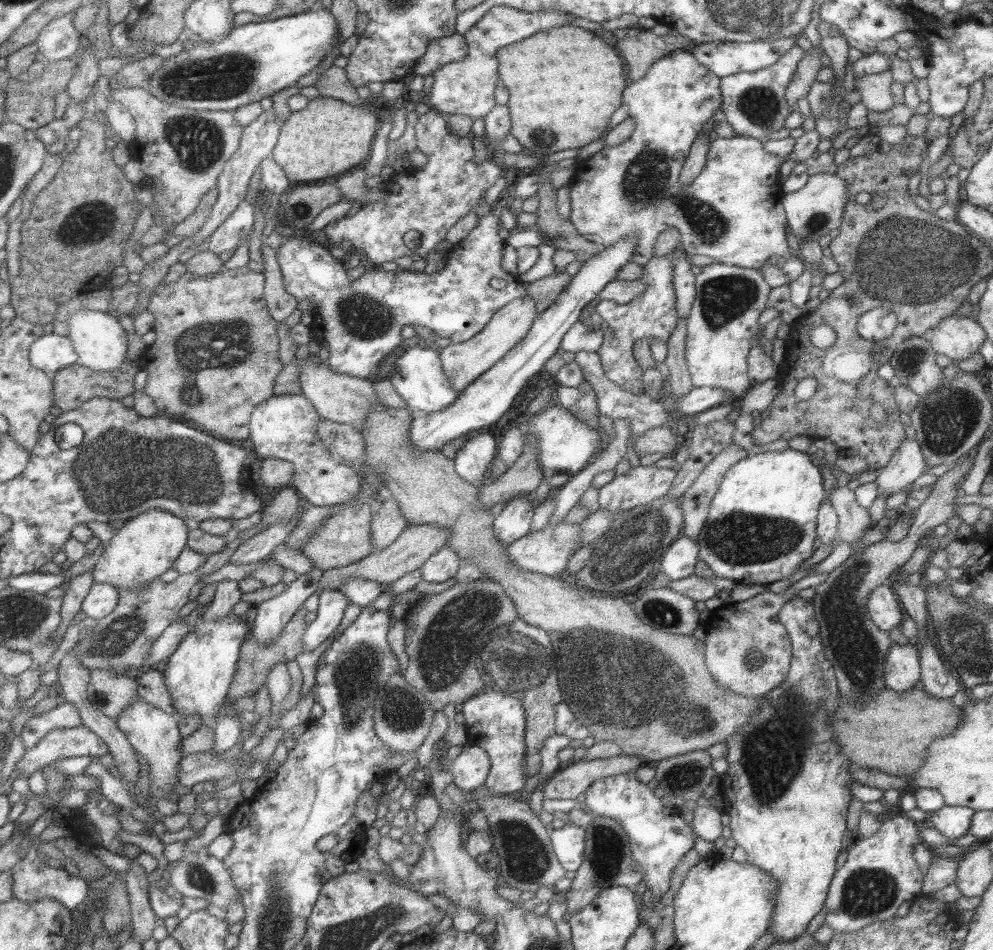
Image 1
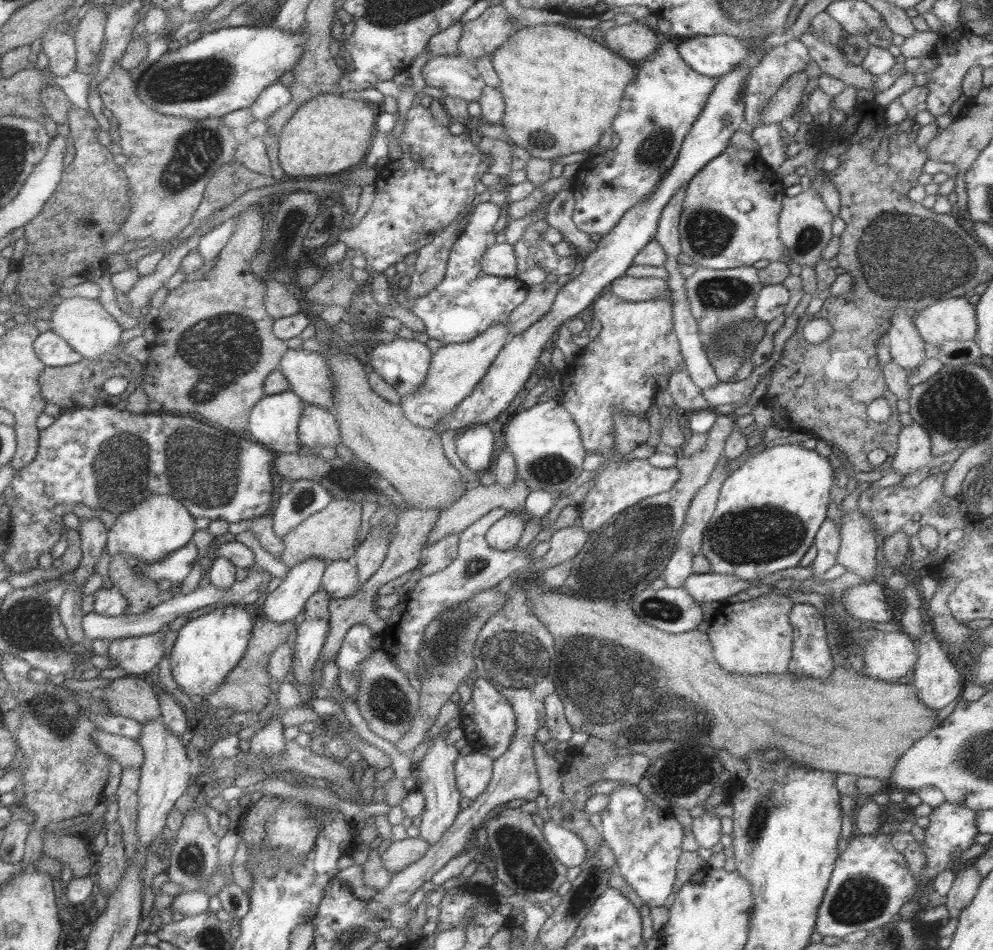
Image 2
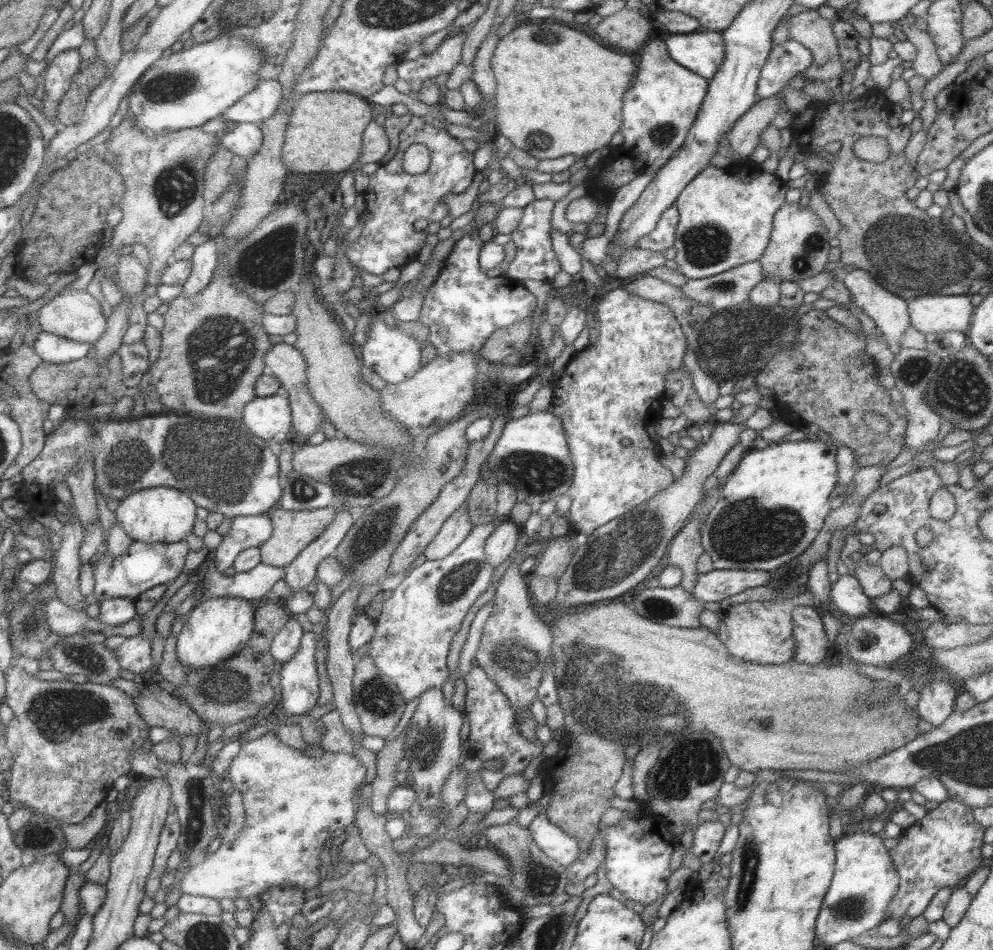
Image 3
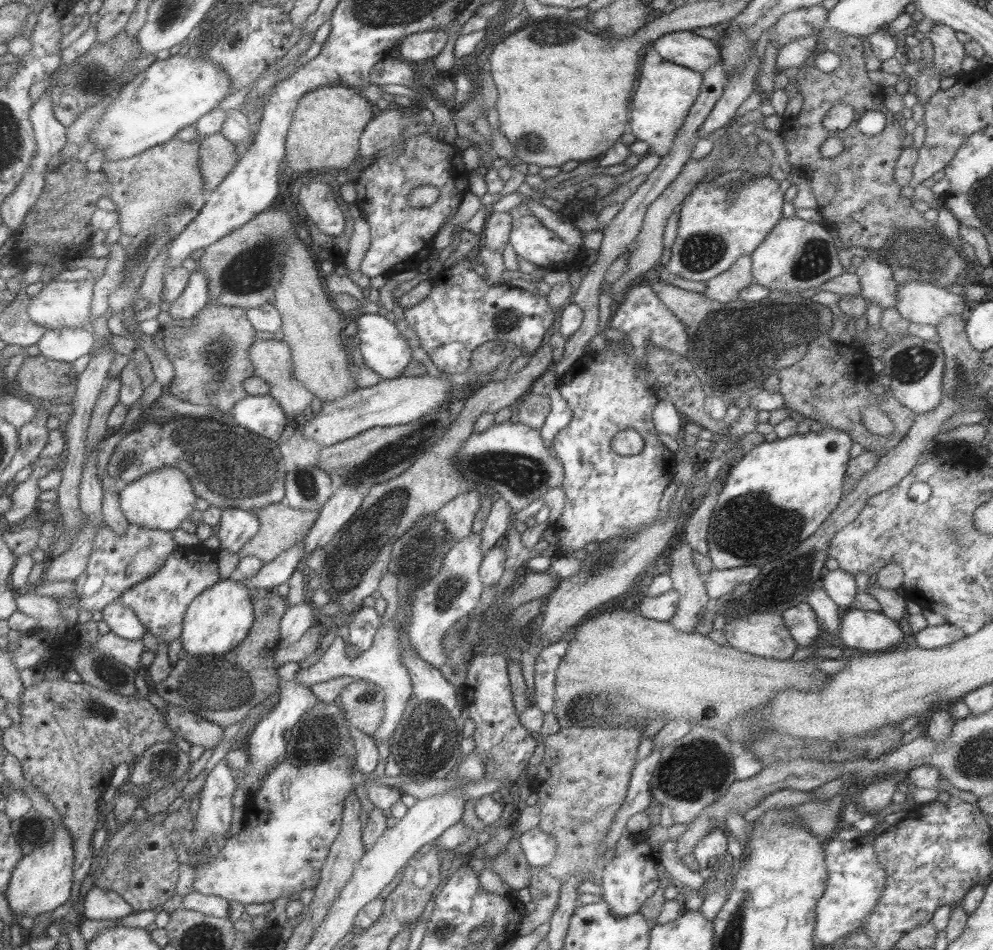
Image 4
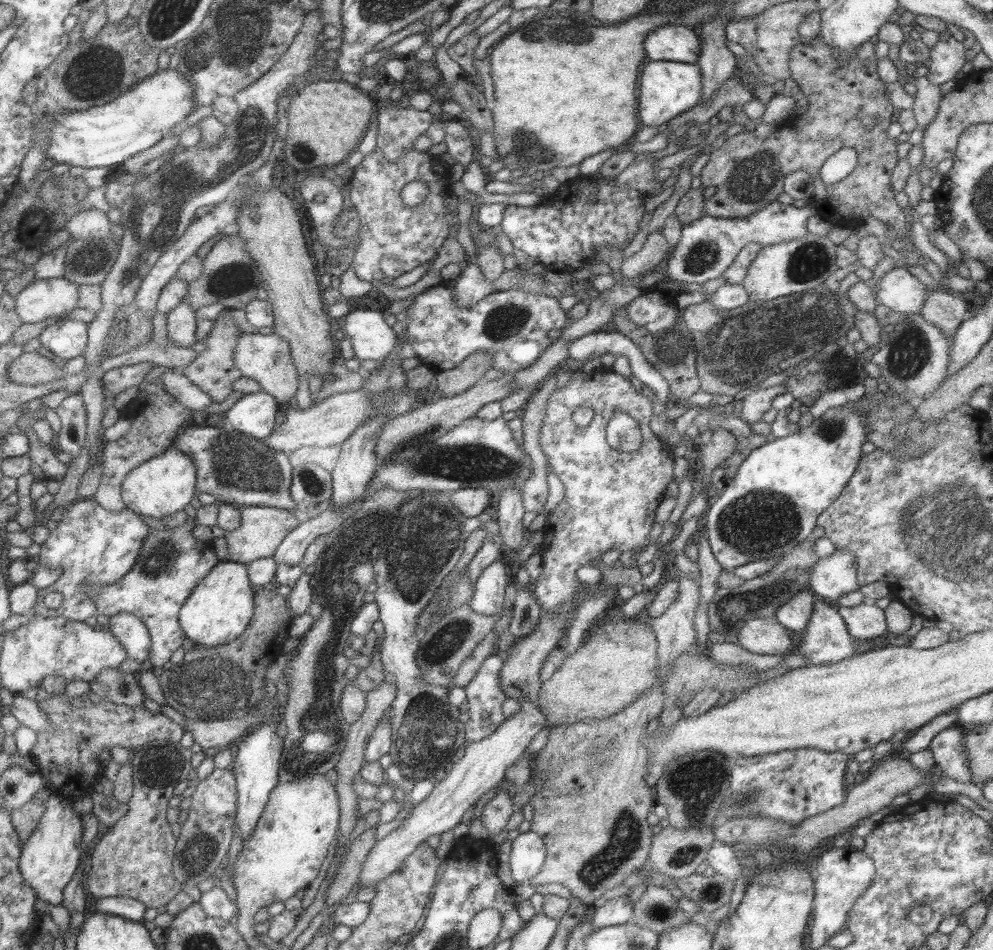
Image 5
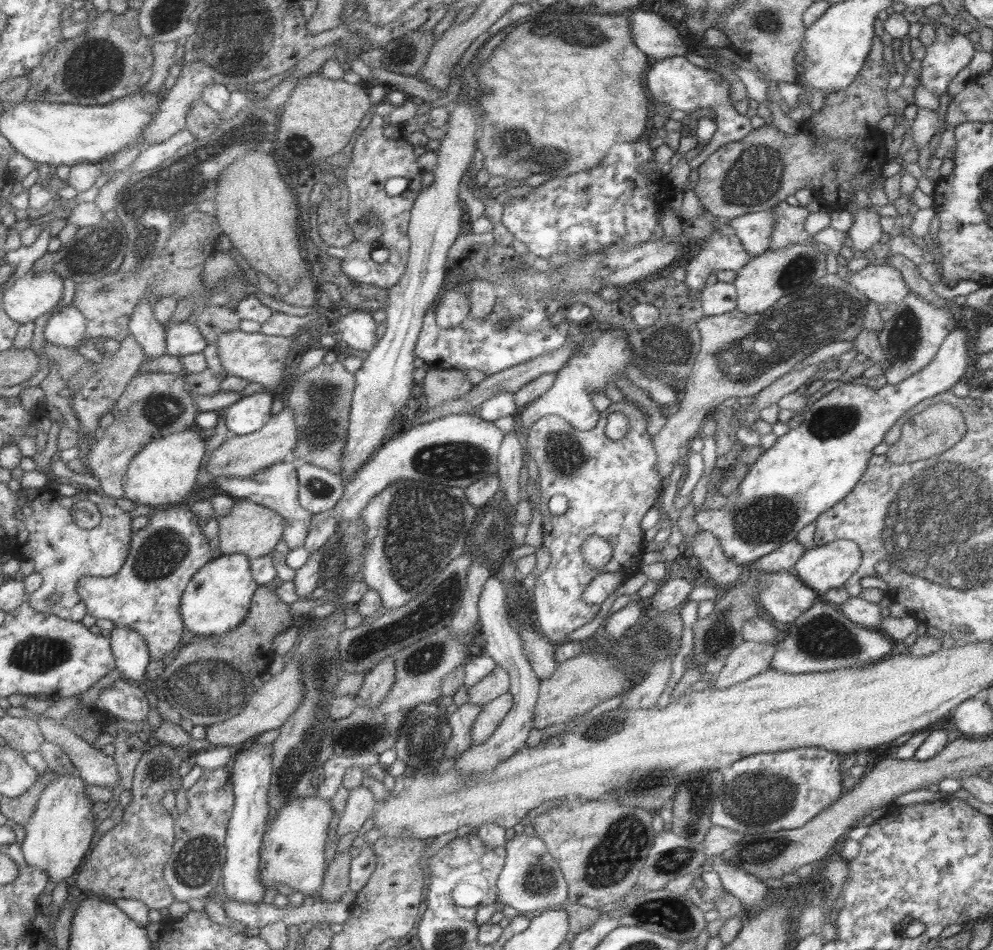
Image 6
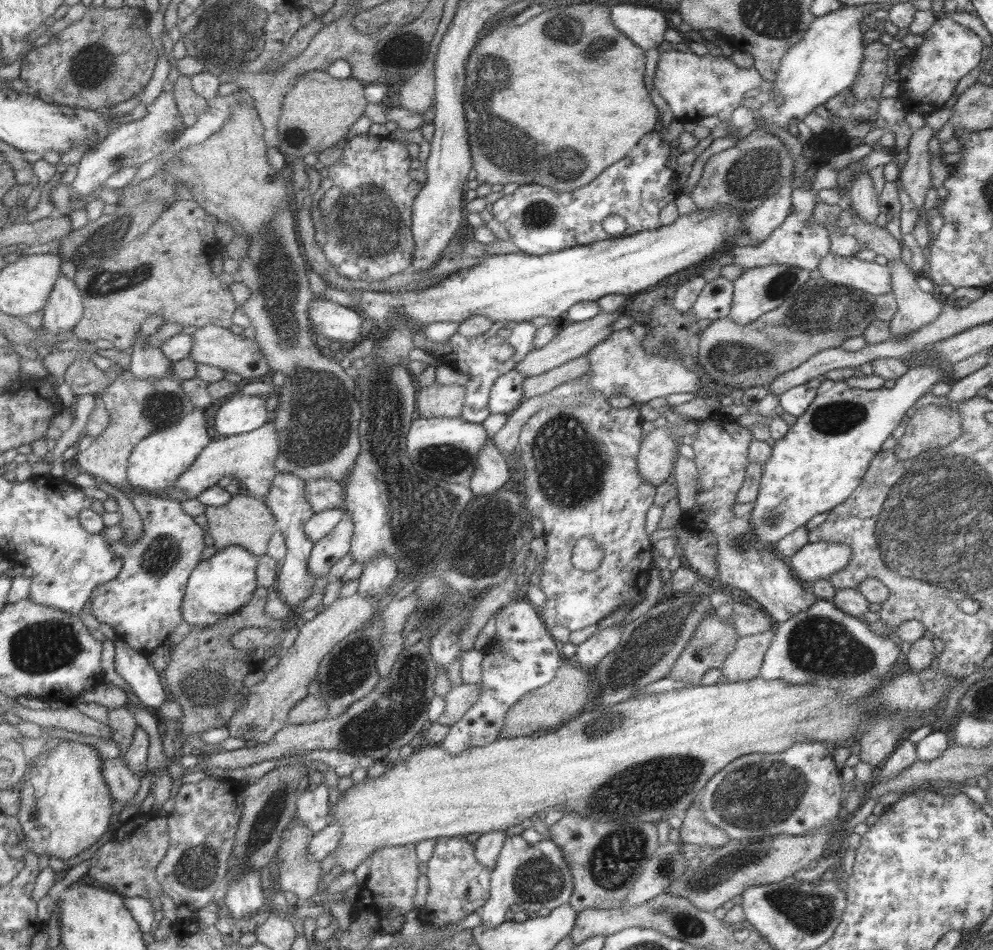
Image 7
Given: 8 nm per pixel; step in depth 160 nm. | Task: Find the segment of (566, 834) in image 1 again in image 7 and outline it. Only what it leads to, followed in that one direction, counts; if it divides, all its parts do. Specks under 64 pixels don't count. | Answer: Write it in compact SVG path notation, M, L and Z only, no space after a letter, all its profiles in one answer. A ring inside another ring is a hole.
M506 835L501 850L499 851L494 868L490 874L490 891L486 901L480 906L478 915L481 917L483 926L493 928L502 922L505 922L505 914L509 908L516 908L518 911L525 910L531 916L539 910L551 910L556 906L567 904L572 893L572 876L569 872L567 863L564 861L560 848L549 838L548 840L539 840L530 845L521 835Z

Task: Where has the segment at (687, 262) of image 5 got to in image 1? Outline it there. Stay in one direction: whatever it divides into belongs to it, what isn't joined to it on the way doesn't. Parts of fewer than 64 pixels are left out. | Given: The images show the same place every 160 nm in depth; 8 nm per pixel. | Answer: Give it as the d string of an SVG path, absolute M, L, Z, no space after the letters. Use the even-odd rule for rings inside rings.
M676 49L655 60L643 78L629 82L623 90L623 102L629 106L628 118L635 121L627 140L617 146L604 147L594 156L576 162L577 171L570 185L568 220L583 238L604 247L613 246L620 238L636 236L630 261L639 266L644 266L654 254L656 236L666 228L675 227L680 232L681 248L689 256L702 254L724 265L759 270L767 258L774 255L785 259L781 270L791 283L803 272L803 265L797 257L791 257L793 252L785 240L784 192L779 183L779 167L784 162L765 152L761 142L755 138L737 135L731 138L713 137L703 170L688 185L678 182L681 167L696 140L696 134L721 109L721 101L720 78L697 63L689 50Z

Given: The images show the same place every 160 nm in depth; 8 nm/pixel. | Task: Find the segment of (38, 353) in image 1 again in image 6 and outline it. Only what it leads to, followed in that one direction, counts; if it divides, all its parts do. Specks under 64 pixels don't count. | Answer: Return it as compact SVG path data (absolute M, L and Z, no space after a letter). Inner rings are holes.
M72 304L63 309L55 307L44 327L44 339L55 346L76 348L79 340L85 338L86 318Z

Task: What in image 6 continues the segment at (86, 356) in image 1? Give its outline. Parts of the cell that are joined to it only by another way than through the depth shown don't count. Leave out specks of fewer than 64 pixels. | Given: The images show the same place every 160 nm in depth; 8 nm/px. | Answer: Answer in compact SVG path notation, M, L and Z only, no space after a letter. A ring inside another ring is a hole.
M30 268L5 290L2 309L22 327L29 325L37 316L58 306L63 281L54 271L32 271Z

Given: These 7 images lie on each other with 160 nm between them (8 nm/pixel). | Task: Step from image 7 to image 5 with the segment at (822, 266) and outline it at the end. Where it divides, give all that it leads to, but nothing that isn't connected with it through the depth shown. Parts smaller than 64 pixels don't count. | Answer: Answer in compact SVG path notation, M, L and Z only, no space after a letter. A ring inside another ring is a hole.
M902 267L887 271L873 290L877 302L900 315L920 313L927 298L927 287Z

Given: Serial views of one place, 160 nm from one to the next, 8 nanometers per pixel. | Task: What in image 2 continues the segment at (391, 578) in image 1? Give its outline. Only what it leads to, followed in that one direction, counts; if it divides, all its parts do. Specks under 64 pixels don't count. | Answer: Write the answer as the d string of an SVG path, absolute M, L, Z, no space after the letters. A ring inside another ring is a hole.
M517 478L516 480L517 482L515 482L515 484L511 484L511 486L507 486L507 488L497 486L497 484L491 486L469 486L460 499L453 503L453 505L450 505L449 508L443 509L441 514L437 516L437 522L433 524L431 532L427 534L427 544L425 544L425 548L435 543L438 539L441 539L441 537L459 535L459 533L467 529L469 525L479 520L482 516L485 516L485 514L492 509L502 508L505 509L506 512L513 511L523 513L523 502L526 500L528 490L527 486L523 484L523 480Z

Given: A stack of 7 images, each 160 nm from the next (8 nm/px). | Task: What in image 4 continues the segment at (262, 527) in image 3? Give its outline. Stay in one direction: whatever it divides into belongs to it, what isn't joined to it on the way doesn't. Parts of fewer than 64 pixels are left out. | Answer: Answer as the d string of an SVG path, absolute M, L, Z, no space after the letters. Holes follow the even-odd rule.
M223 508L219 520L217 539L221 551L238 554L243 545L259 531L257 516L251 511L237 508Z

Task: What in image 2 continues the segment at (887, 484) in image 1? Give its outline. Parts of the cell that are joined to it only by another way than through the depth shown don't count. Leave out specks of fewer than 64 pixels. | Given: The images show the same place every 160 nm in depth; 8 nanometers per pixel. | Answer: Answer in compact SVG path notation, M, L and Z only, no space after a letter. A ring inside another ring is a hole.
M916 422L902 426L898 434L894 459L888 470L904 477L920 468L939 467L941 462L935 462L931 454L929 437L924 427L919 426Z

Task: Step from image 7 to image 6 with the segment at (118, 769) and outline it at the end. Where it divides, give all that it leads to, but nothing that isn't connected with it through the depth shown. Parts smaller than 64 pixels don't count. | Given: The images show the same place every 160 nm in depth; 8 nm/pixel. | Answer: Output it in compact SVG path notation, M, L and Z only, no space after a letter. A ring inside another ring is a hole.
M10 706L6 708L6 715L15 718L32 718L39 727L41 731L43 740L45 742L51 742L55 746L59 746L64 752L65 757L71 761L75 768L75 772L81 778L81 781L85 784L95 784L95 786L104 786L108 789L117 787L119 783L119 775L117 775L117 767L112 756L105 755L100 749L96 749L93 745L90 745L86 741L83 741L81 737L75 735L69 729L65 729L62 725L50 719L48 717L43 717L37 713L30 713L26 711L22 706Z

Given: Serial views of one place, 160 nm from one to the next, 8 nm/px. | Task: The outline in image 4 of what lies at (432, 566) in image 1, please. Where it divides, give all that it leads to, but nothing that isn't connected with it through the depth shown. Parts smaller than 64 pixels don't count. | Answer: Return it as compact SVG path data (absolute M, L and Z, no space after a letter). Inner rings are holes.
M474 487L467 493L454 497L435 512L435 519L445 525L445 531L451 541L458 542L470 534L471 524L481 504L479 498L481 493Z

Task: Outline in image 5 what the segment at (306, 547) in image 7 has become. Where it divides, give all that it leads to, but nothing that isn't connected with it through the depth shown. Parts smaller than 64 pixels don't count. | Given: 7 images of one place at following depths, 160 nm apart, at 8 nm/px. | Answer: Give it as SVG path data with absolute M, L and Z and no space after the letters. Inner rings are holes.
M189 426L175 435L172 444L175 450L186 454L195 465L196 491L209 494L219 503L235 507L269 506L295 512L291 501L291 465L283 452L270 449L263 440L248 437L226 426Z

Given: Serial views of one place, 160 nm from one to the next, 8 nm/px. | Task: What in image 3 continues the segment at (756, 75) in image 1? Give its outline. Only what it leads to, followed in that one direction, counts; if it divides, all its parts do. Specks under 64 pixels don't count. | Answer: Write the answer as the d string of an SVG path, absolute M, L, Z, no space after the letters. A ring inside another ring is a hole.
M788 39L777 46L772 46L768 61L766 61L760 71L760 80L756 84L756 97L767 99L779 94L783 88L788 86L789 80L799 73L808 74L812 70L812 55L799 42Z

